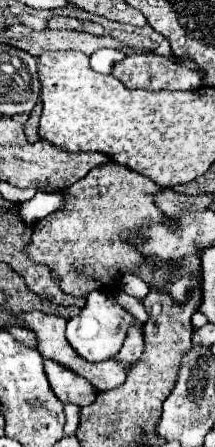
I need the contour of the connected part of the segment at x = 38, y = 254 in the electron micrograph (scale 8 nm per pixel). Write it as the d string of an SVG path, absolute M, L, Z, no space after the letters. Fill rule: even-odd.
M118 162L100 164L66 190L66 206L62 210L56 210L34 224L32 240L26 246L28 258L50 266L60 288L72 296L88 296L92 290L116 294L110 290L120 290L120 278L126 272L154 286L154 280L150 278L154 266L148 266L150 262L126 242L126 234L142 222L162 222L164 214L152 200L152 194L158 190L160 188L150 178L136 174ZM136 266L144 266L144 272L138 274Z

